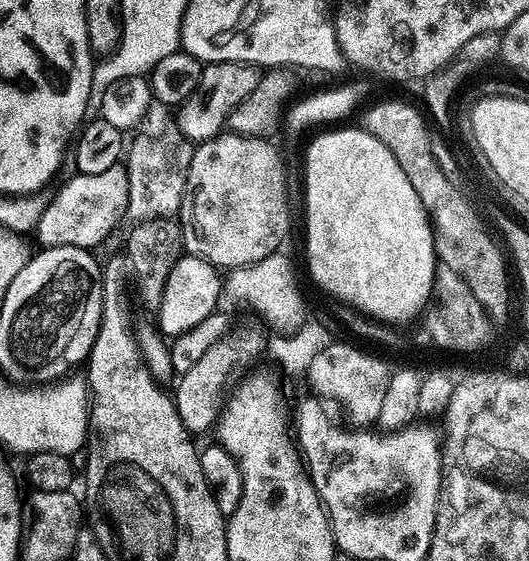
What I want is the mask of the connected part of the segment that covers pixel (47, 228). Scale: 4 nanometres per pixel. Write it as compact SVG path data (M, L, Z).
M117 164L106 168L106 172L94 172L93 174L73 173L73 178L51 195L48 207L42 213L41 220L37 223L34 234L40 237L40 246L77 246L83 250L96 248L99 242L108 238L108 233L115 228L128 212L128 172L123 165Z

